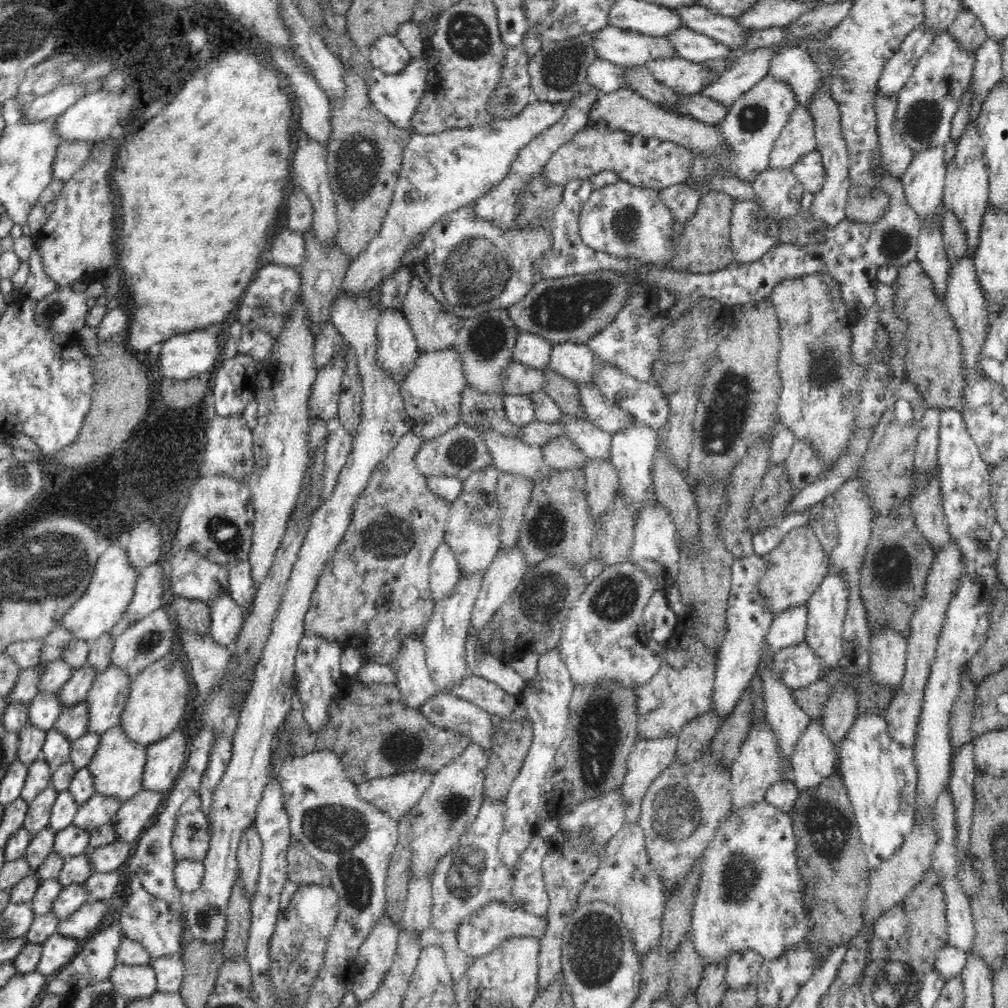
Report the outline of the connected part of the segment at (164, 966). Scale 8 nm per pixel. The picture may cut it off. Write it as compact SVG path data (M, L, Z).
M180 955L151 958L149 965L156 973L157 992L179 993L185 975L185 968Z

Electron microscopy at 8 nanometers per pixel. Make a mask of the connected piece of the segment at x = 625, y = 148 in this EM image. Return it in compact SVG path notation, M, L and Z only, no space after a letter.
M586 126L570 142L566 142L566 145L554 152L542 173L546 176L545 180L549 182L549 186L564 186L568 182L572 182L572 179L589 178L590 175L609 170L615 172L619 176L620 181L629 182L634 186L650 187L659 191L678 183L684 183L684 180L690 174L690 166L694 166L694 158L696 157L697 154L691 149L686 149L674 142L662 141L655 137L648 138L642 134L630 134L621 131L598 131L596 128Z

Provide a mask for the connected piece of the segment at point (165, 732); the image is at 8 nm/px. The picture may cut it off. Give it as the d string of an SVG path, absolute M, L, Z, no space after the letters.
M168 653L141 670L129 684L130 696L119 720L124 734L134 742L144 746L166 738L177 729L184 716L190 694L190 682L184 664L178 655Z

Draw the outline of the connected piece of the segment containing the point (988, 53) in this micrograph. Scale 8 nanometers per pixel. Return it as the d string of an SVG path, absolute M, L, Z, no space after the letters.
M987 38L975 54L976 62L972 78L972 92L975 100L968 125L970 123L976 125L978 118L980 118L980 108L986 102L990 89L1003 79L1002 51L1003 47L998 41Z

